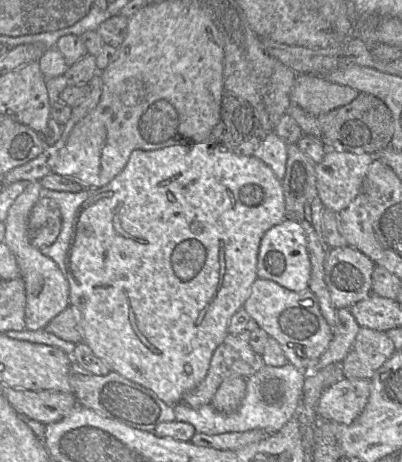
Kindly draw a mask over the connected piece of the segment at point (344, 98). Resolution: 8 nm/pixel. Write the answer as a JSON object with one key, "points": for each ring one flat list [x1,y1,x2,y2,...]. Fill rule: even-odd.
{"points":[[297,74,290,94,291,104,317,117,352,102,359,92,314,74]]}

